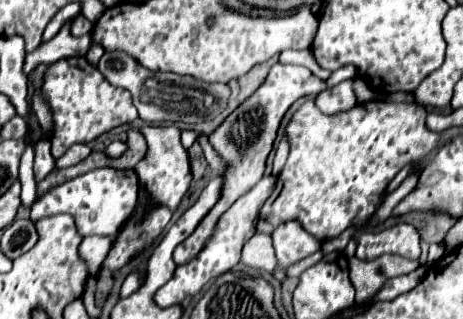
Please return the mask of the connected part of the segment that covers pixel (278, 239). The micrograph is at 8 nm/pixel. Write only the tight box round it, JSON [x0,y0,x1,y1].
[271,220,321,280]

